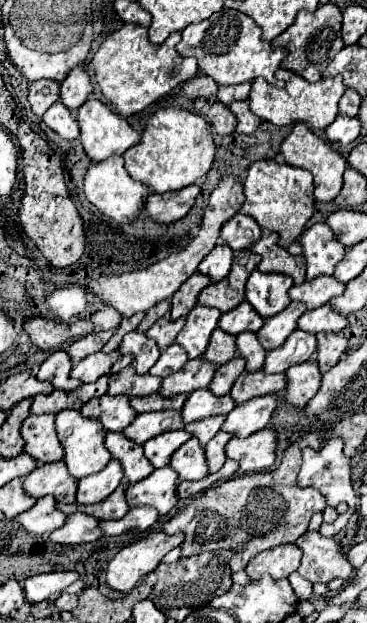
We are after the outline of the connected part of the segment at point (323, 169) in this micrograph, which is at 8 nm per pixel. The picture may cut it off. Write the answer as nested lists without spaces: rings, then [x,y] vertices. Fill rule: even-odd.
[[[296,123],[292,133],[284,139],[284,143],[280,147],[280,153],[284,155],[288,165],[302,167],[302,169],[306,169],[314,175],[314,185],[316,185],[314,197],[316,197],[316,201],[330,203],[330,201],[336,199],[336,195],[342,189],[342,173],[346,169],[346,161],[330,143],[326,143],[318,135],[314,135],[304,123]]]

